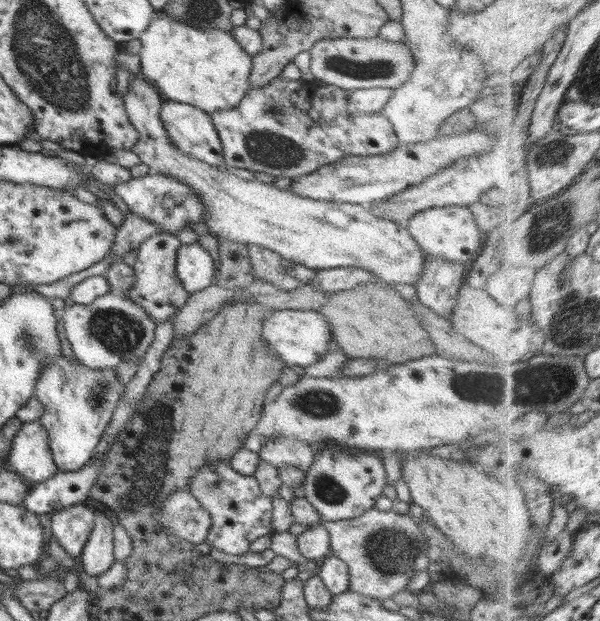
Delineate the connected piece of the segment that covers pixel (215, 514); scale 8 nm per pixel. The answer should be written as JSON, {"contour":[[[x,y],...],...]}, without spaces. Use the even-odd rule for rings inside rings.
{"contour":[[[213,461],[203,465],[190,479],[190,494],[209,512],[212,526],[209,529],[206,543],[212,548],[243,555],[250,551],[249,545],[265,535],[273,535],[271,531],[272,499],[264,494],[258,481],[253,476],[241,475],[227,463]]]}

